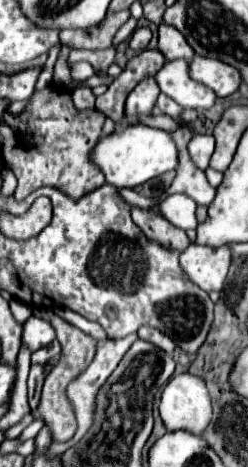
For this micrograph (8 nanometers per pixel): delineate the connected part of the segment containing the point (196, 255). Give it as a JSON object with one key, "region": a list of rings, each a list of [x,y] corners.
{"region":[[[190,243],[180,253],[180,265],[184,273],[204,291],[220,291],[228,275],[232,251],[228,245],[206,247]]]}

